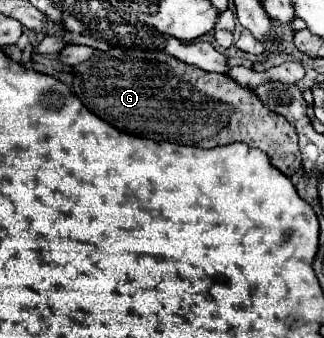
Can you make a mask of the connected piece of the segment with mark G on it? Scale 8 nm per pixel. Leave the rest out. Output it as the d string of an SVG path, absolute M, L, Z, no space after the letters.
M121 47L75 65L73 75L73 91L81 103L125 133L205 149L245 141L265 151L287 177L301 171L295 127L283 115L269 111L253 89L235 83L229 75L201 71L171 55Z

